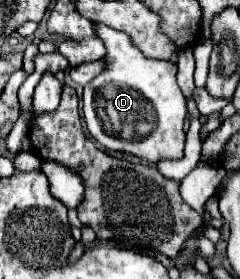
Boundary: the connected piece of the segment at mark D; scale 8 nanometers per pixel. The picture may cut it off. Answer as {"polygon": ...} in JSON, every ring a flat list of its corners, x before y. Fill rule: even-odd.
{"polygon":[[96,24,98,38,106,44,106,70,84,86,84,120,92,138,108,150,126,152,146,162,160,162,166,158,182,158,184,154,184,120,186,98,176,82,176,64,164,60,146,58,128,36,120,30,112,30,106,24]]}

